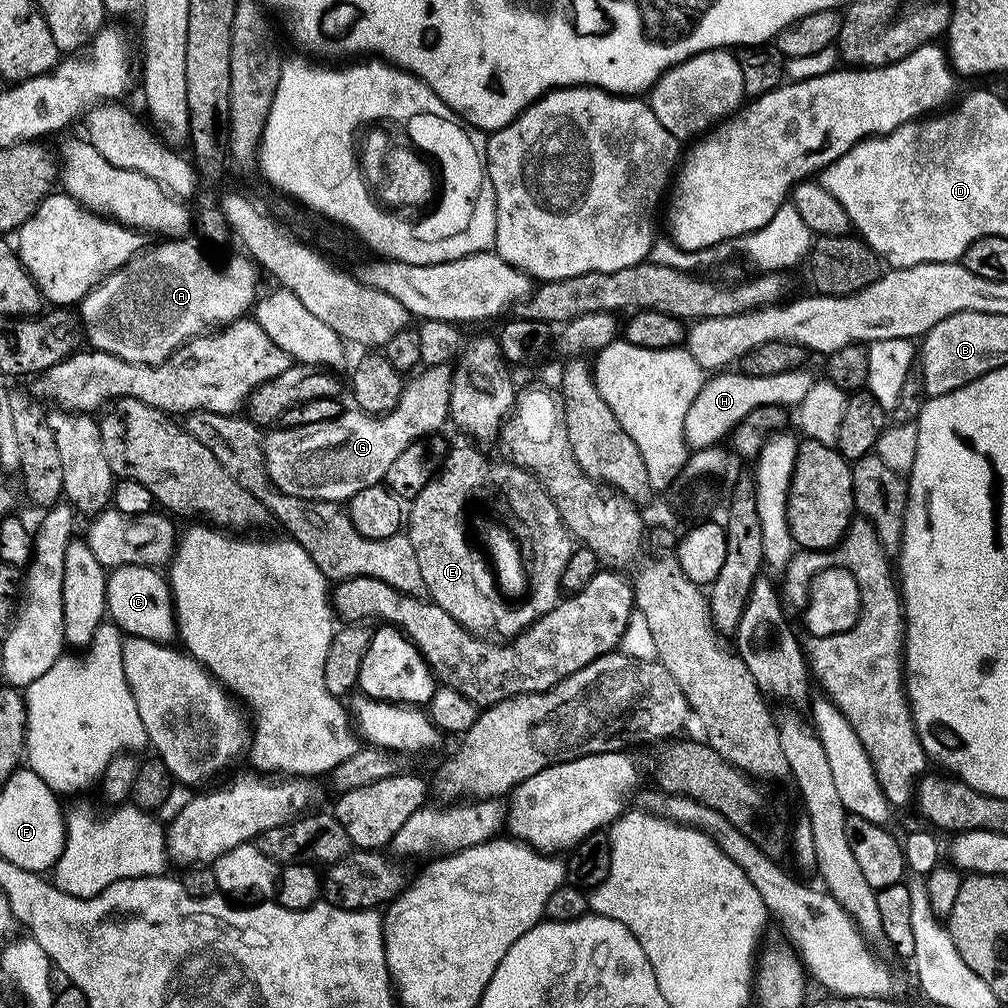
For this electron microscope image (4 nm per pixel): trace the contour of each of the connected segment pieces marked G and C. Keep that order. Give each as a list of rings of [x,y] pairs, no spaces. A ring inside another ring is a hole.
[[[440,364],[425,367],[416,375],[403,385],[397,404],[384,415],[344,410],[326,422],[280,426],[277,432],[269,436],[267,433],[262,440],[262,459],[273,486],[282,494],[303,500],[348,502],[360,490],[379,485],[394,458],[398,458],[410,442],[439,433],[444,420],[446,424],[449,419],[451,371]]]
[[[122,565],[121,568],[111,569],[107,573],[107,578],[106,616],[125,637],[141,636],[147,640],[164,642],[177,635],[176,609],[172,607],[172,590],[168,586],[167,579],[155,567]]]

